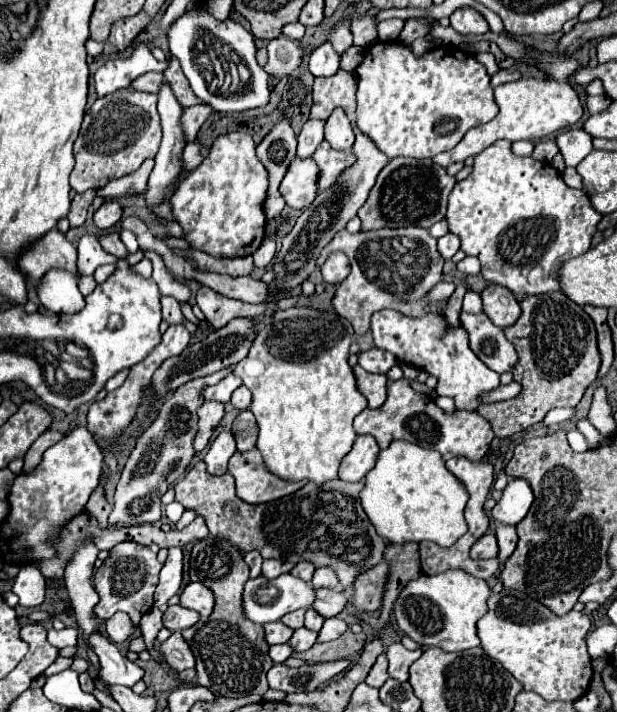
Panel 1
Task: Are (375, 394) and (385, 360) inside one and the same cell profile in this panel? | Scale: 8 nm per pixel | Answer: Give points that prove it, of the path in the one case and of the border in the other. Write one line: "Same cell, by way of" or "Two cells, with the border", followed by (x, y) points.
Two cells, with the border (358, 365), (364, 368), (366, 372), (386, 375)

